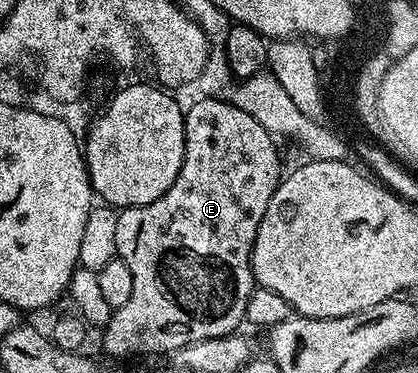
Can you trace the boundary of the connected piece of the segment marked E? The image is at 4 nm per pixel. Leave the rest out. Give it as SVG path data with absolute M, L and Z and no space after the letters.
M198 96L198 101L193 106L184 110L185 114L185 162L179 171L177 181L171 185L155 203L146 205L130 205L122 208L118 212L118 222L115 228L116 256L131 267L131 275L135 282L135 291L131 291L131 299L123 303L123 307L112 310L108 320L113 324L113 341L121 345L121 337L125 341L133 341L133 349L151 349L155 355L169 353L176 354L178 349L187 347L191 343L199 343L203 339L219 339L238 332L237 329L245 321L247 305L255 288L255 278L253 275L253 244L257 238L259 227L263 223L263 217L267 215L267 207L273 198L273 192L283 180L281 173L281 157L277 154L277 145L274 134L256 122L247 112L241 111L239 107L233 106L231 102L221 100L218 97Z

